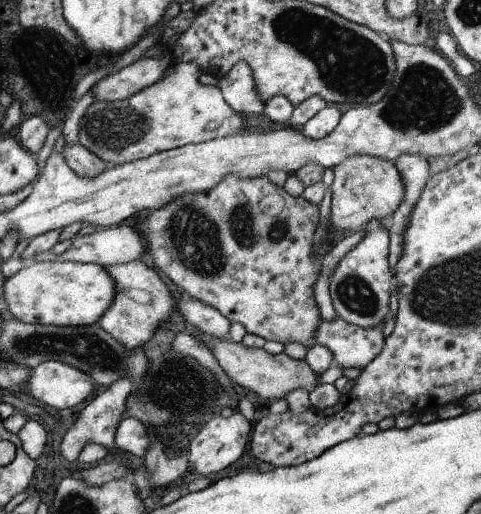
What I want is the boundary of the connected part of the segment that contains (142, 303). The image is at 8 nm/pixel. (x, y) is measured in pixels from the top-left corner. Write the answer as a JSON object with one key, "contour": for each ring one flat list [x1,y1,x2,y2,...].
{"contour":[[139,261,128,263,114,263,114,265,102,265,104,271,108,271,115,280,115,302,110,310,97,323,104,331,115,336,124,347,138,349,148,343,154,335,154,331,169,321,168,317,176,311,176,299,168,285,160,279,154,269,147,267]]}

